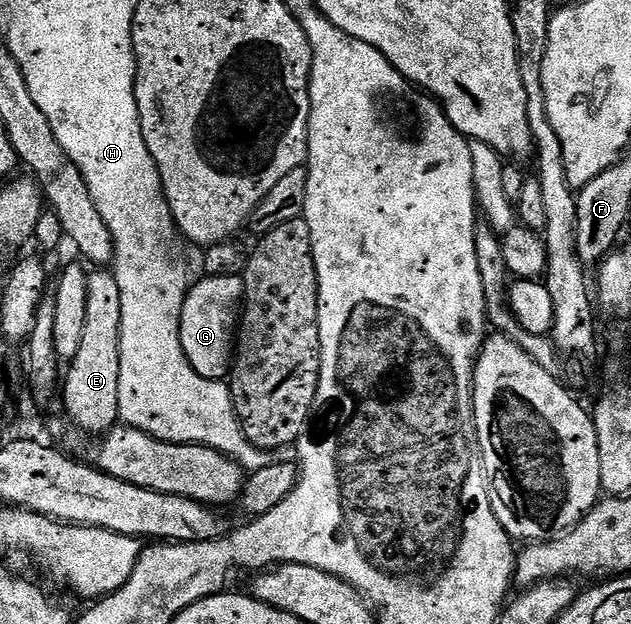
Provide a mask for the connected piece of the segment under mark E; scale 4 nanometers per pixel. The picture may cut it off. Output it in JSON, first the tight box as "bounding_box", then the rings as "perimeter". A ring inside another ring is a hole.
{"bounding_box":[63,270,123,432],"perimeter":[[[109,270],[89,272],[87,282],[87,319],[83,325],[83,342],[79,354],[68,361],[69,373],[63,376],[63,396],[65,392],[65,412],[68,423],[81,432],[110,432],[119,420],[119,354],[121,353],[121,323],[123,322],[123,297],[119,294],[117,277]]]}

